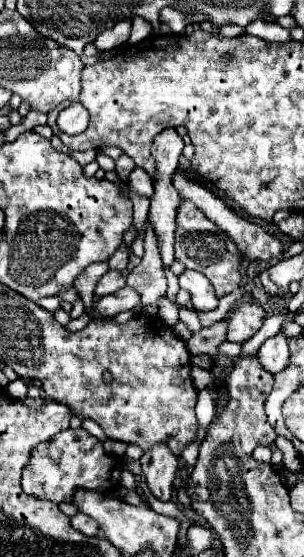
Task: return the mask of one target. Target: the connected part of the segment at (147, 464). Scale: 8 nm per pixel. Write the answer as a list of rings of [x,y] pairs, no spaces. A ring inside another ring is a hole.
[[[158,444],[152,450],[144,452],[144,456],[140,458],[140,464],[152,494],[162,502],[172,500],[178,458],[174,458],[174,454],[164,444]]]

